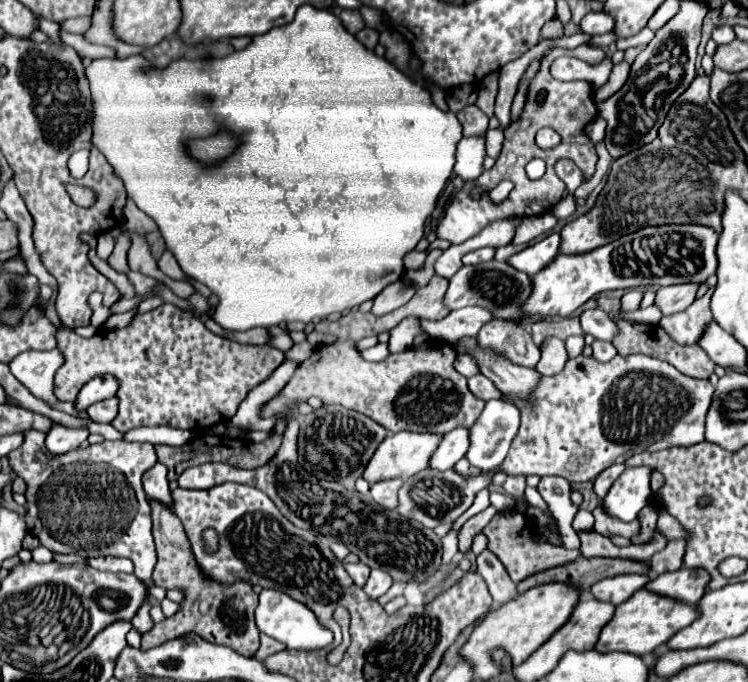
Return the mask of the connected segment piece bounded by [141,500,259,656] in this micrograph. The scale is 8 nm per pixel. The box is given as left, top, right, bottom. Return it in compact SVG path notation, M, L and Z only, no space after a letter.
M149 500L153 512L153 538L157 548L157 566L153 572L153 584L163 586L165 590L181 590L183 602L179 604L179 612L165 618L163 622L153 624L151 630L141 634L141 648L153 648L163 644L165 640L185 636L189 632L197 632L209 642L223 644L239 652L241 656L253 656L259 648L259 630L255 626L253 610L257 606L257 594L253 592L249 582L235 582L233 586L219 586L209 582L197 568L193 560L189 540L181 528L181 522L173 514L173 510L165 508L165 504L157 504L157 500Z

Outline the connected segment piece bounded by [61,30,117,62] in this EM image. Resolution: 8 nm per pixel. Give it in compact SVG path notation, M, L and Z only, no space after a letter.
M61 30L61 40L63 40L67 46L75 48L87 62L89 62L89 60L95 60L95 58L113 58L113 56L117 56L113 48L109 48L109 46L89 44L83 36L69 34L69 32L65 32L65 30Z

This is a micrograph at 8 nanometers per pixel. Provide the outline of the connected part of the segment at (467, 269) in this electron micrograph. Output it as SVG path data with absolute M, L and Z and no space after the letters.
M481 262L479 266L463 266L451 280L449 280L449 290L445 294L445 306L449 310L463 308L463 306L481 306L497 314L501 320L515 320L523 318L525 314L519 312L519 302L523 302L529 294L531 280L525 272L515 270L507 262Z

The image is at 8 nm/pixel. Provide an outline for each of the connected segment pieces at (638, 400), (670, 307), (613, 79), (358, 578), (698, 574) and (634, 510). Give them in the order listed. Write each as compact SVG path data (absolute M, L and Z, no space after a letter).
M631 354L615 356L609 362L577 356L569 360L561 374L541 378L527 400L517 400L521 410L521 428L511 450L497 470L505 474L563 476L571 484L595 480L599 472L613 464L623 464L637 452L657 452L673 446L691 446L705 440L705 412L713 396L713 384L707 378L689 378L665 360Z
M679 284L679 286L667 286L657 290L655 306L663 312L663 316L679 314L687 306L693 304L697 292L697 284Z
M626 61L615 64L613 70L611 70L611 76L609 76L609 80L607 80L607 84L594 91L594 101L599 102L599 100L603 100L603 96L599 96L599 92L603 92L603 90L615 90L615 92L617 92L627 81L630 68L631 66L627 64Z
M357 562L357 564L343 564L347 574L353 578L353 582L363 588L365 586L365 580L369 578L369 566L363 564L363 562Z
M679 568L675 572L665 572L661 576L655 576L645 584L645 588L665 598L673 598L685 604L697 604L697 600L701 600L701 596L705 594L707 582L709 574L705 570Z
M625 468L625 472L613 482L609 494L603 498L601 506L605 514L611 518L619 518L623 522L631 522L637 518L639 510L651 504L651 488L649 488L651 468Z

